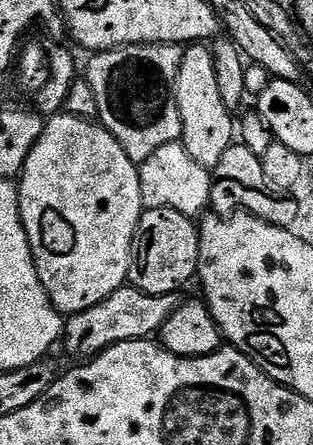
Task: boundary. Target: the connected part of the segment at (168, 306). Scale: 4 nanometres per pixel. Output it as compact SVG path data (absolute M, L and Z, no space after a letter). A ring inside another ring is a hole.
M121 287L114 290L102 303L81 313L73 313L66 321L64 349L76 359L91 359L104 349L123 341L143 341L159 334L166 319L175 311L178 304L176 293L150 295L141 289ZM68 337L68 342L67 341Z

